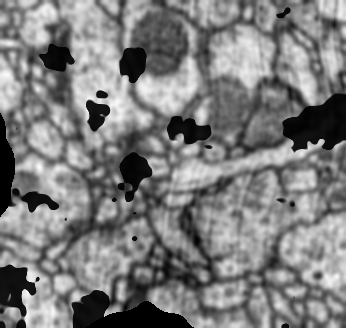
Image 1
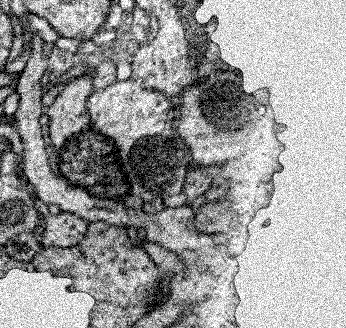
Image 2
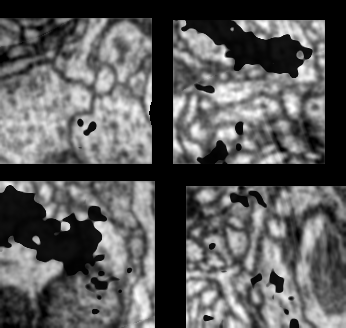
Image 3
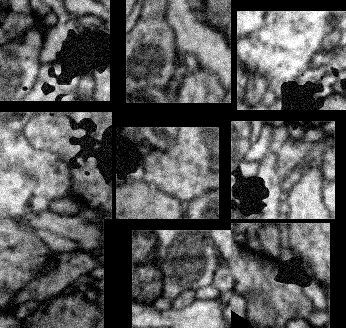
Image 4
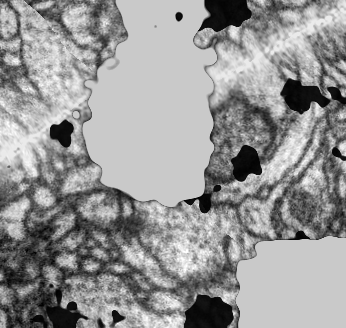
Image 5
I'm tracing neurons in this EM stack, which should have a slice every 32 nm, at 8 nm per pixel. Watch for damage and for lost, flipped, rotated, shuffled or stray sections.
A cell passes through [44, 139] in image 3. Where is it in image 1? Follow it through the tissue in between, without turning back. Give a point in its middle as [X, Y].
[237, 223]

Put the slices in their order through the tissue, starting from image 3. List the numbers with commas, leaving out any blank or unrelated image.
3, 5, 2, 4, 1

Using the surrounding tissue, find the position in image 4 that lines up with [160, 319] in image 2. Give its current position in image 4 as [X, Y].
[48, 285]

